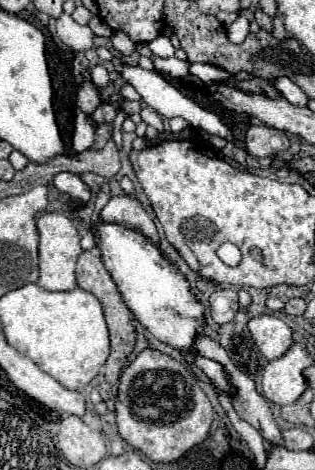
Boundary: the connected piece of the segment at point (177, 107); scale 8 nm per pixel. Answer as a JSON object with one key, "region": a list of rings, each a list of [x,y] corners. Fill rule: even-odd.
{"region":[[[113,58],[113,64],[115,64],[117,72],[121,72],[121,76],[125,78],[125,82],[129,82],[129,84],[141,94],[141,98],[143,98],[153,110],[157,110],[161,116],[165,116],[165,118],[181,116],[181,118],[185,118],[187,122],[191,122],[191,126],[195,126],[195,128],[201,128],[201,130],[205,130],[205,132],[209,132],[209,134],[217,134],[217,136],[221,136],[221,138],[225,138],[225,140],[231,140],[229,128],[219,120],[217,114],[213,114],[213,112],[201,108],[199,104],[195,104],[191,98],[187,98],[185,94],[181,94],[175,86],[171,86],[171,84],[169,84],[161,74],[157,74],[155,70],[149,72],[149,70],[139,68],[139,66],[127,66],[127,64],[121,62],[121,58]]]}

